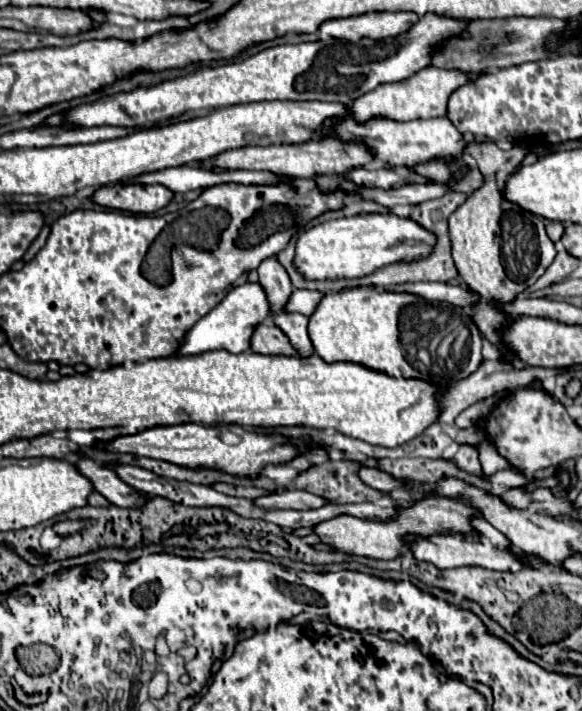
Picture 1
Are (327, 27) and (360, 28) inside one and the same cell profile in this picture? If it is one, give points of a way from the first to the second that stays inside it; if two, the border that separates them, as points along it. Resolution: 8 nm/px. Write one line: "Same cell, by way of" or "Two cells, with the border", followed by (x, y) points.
Same cell, by way of (345, 27)

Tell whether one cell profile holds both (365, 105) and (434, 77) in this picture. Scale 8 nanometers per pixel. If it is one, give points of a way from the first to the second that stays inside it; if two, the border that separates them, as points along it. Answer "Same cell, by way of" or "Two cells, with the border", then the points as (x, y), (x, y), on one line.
Same cell, by way of (408, 85)

